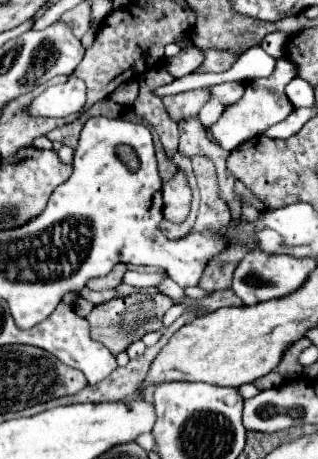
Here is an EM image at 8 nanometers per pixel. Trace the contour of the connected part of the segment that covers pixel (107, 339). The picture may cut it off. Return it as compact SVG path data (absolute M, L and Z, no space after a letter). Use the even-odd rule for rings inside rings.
M164 293L158 295L130 295L124 299L112 299L108 303L102 303L98 307L92 309L92 313L88 315L88 323L90 323L90 335L94 341L100 341L104 347L110 349L110 353L116 357L118 353L126 351L130 343L140 341L142 335L150 333L150 331L162 331L164 323L162 317L164 313L172 307L172 299Z

